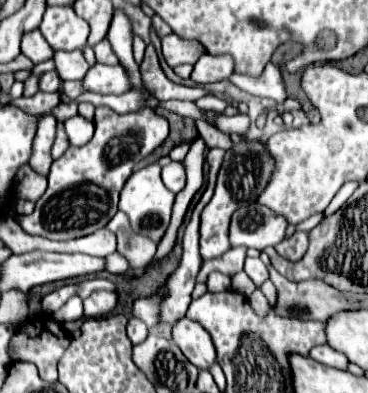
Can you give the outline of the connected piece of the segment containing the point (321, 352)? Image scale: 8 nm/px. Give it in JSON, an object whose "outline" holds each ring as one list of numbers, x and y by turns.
{"outline":[[323,344,323,346,315,346,313,350,311,350,311,354,309,354,313,360,317,360,317,362,321,362,321,364,325,364,325,366,331,366,331,368,339,368,339,370,345,370,347,368,347,364,349,364,349,360,347,360,347,356,345,354,341,354,341,352,337,352,337,350,333,350,331,346,327,346,327,344]]}

